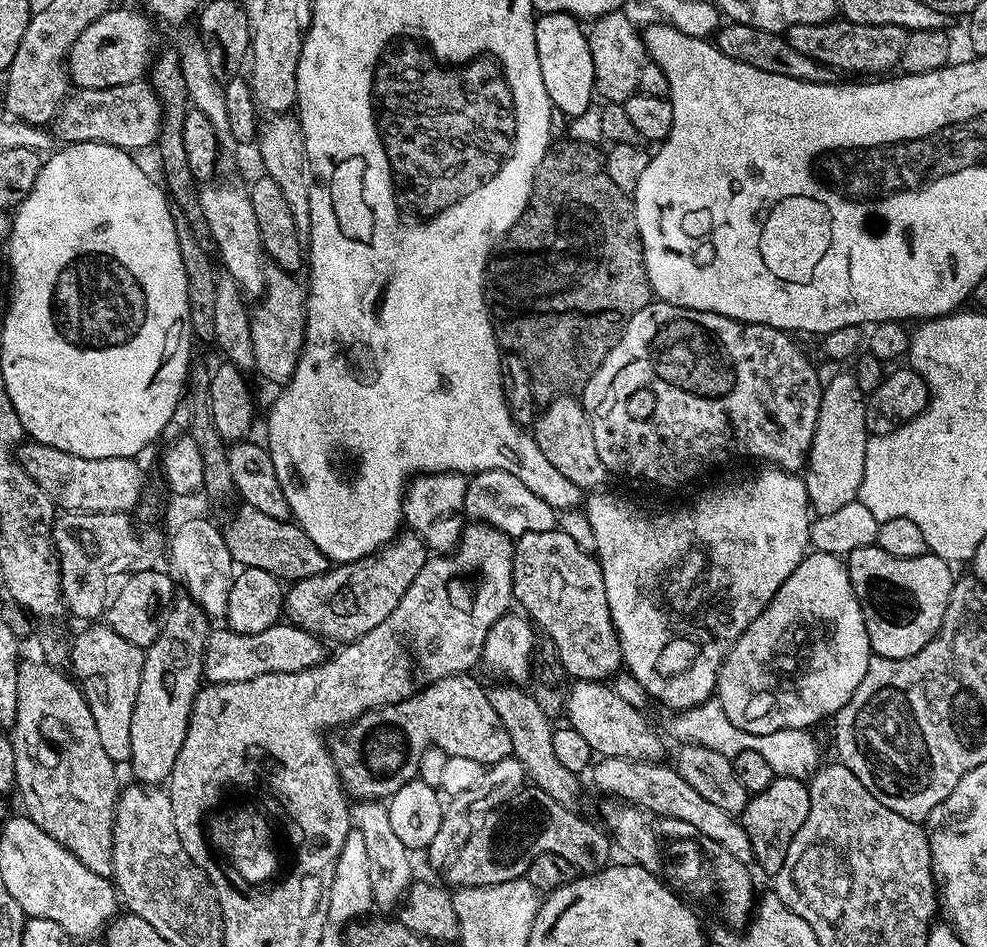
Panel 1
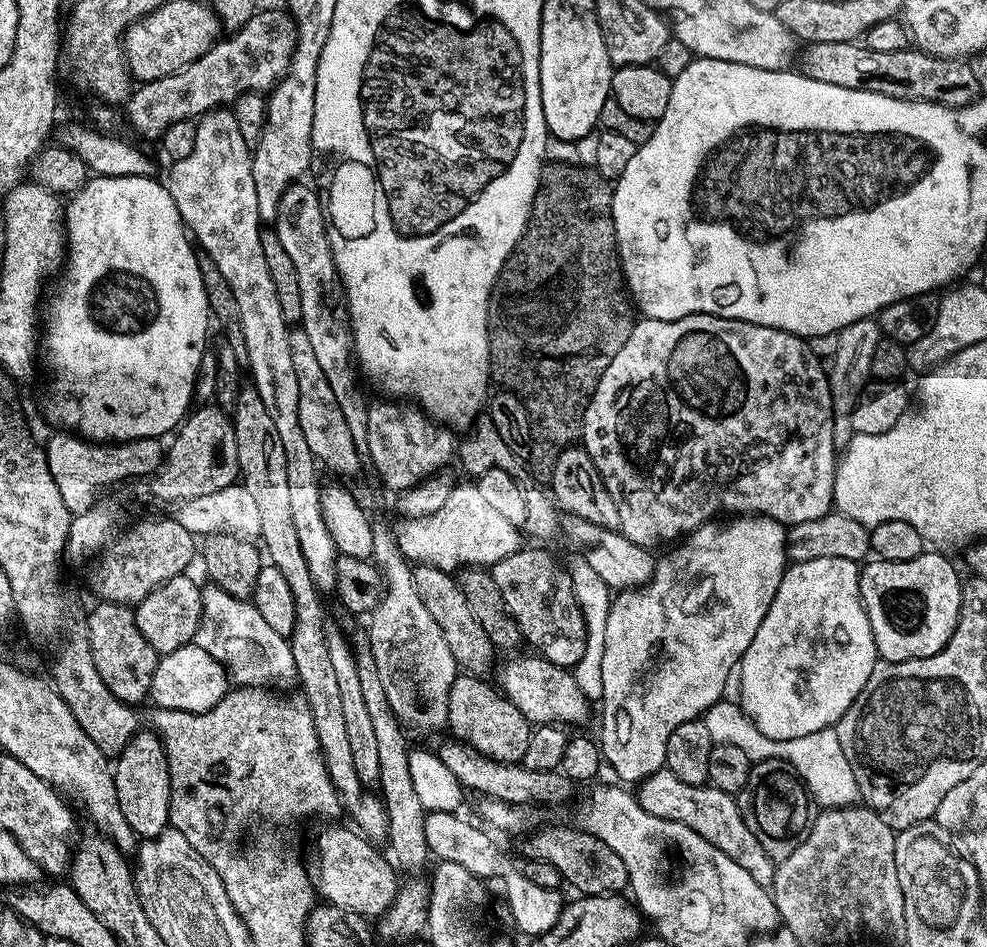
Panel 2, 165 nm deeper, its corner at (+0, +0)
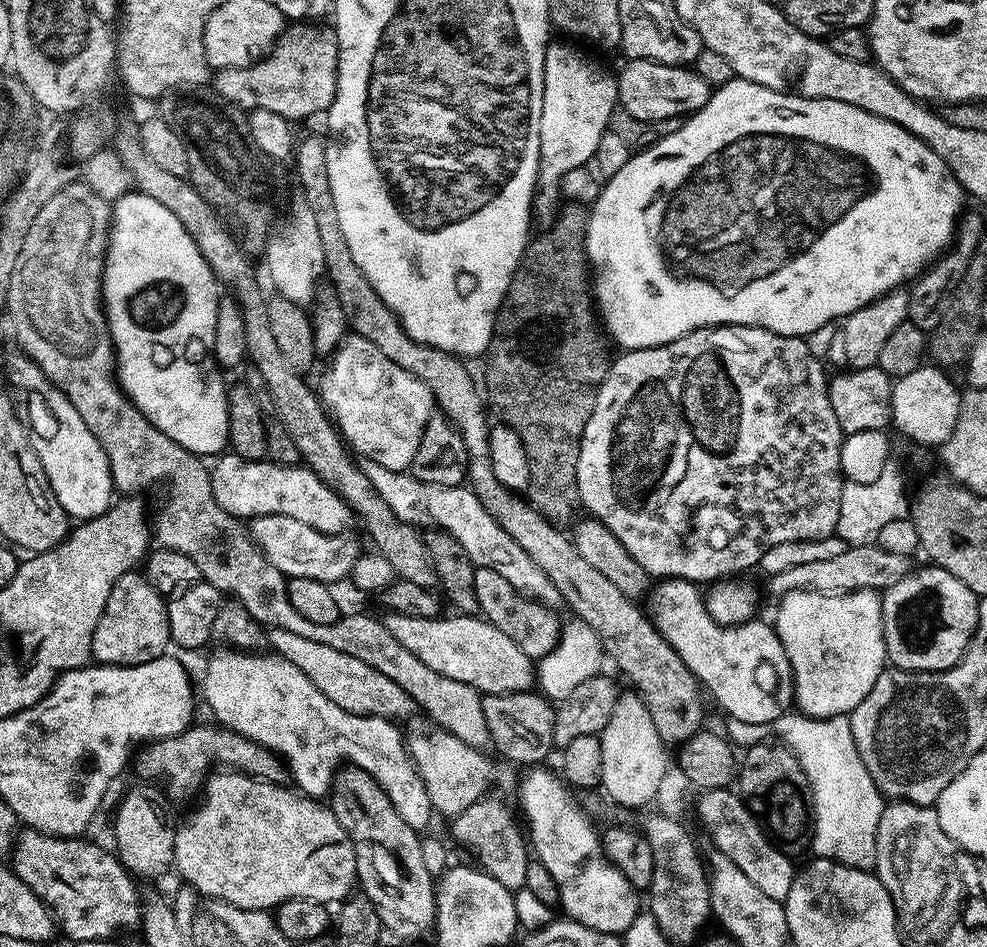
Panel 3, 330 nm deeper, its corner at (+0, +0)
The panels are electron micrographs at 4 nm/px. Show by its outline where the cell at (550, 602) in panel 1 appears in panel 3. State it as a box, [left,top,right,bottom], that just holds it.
[474,568,562,658]

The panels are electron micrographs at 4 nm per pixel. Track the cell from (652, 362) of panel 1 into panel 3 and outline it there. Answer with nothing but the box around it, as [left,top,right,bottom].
[578,324,846,586]

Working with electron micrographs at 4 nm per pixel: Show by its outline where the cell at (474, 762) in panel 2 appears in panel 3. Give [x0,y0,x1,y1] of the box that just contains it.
[267,628,418,722]

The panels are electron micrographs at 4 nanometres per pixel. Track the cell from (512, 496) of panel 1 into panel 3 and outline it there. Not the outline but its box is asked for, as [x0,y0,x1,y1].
[210,454,354,534]

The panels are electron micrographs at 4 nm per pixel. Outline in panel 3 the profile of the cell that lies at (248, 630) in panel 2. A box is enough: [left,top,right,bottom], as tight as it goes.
[204,650,434,830]

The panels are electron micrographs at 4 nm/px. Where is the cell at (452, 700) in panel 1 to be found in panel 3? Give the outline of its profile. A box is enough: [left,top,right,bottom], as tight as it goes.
[482,690,556,766]

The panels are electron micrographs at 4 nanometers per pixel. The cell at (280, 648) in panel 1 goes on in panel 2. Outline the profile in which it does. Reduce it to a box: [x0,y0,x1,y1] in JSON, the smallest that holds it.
[150,642,230,712]

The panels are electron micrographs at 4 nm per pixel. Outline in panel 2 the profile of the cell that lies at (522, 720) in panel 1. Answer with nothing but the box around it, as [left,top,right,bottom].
[412,564,498,677]

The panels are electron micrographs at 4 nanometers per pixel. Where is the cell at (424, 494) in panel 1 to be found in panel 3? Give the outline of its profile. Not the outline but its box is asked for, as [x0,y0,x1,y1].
[318,334,434,472]

